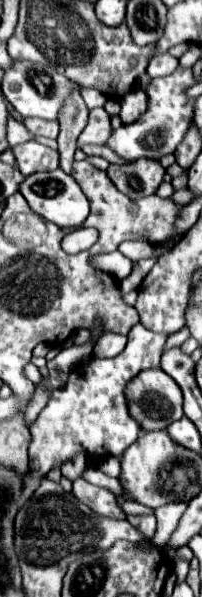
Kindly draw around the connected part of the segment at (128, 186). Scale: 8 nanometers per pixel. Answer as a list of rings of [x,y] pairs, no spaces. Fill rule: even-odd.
[[[139,158],[135,162],[129,164],[111,164],[107,168],[109,178],[113,180],[113,184],[129,198],[137,200],[141,196],[149,196],[155,194],[157,186],[163,180],[165,168],[159,164],[159,160],[151,160],[151,158]]]

